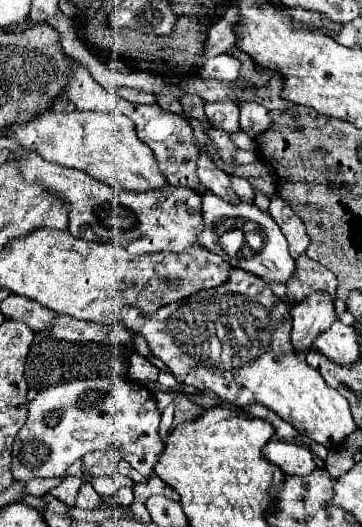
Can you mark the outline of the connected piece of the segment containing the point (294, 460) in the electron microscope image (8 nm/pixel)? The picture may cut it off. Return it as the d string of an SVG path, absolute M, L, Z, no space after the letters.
M270 440L264 448L262 454L268 462L280 466L284 474L296 474L296 476L306 476L316 468L314 456L308 448L296 446L292 442L282 442L282 440Z

